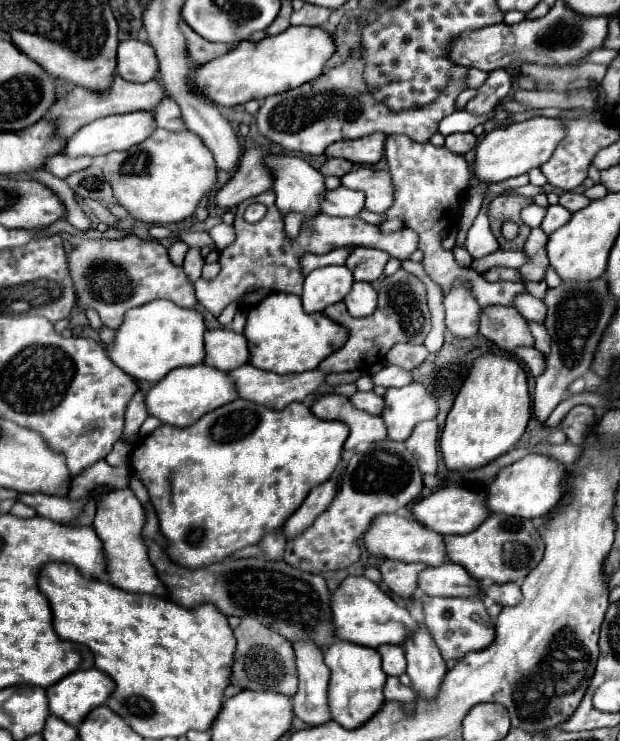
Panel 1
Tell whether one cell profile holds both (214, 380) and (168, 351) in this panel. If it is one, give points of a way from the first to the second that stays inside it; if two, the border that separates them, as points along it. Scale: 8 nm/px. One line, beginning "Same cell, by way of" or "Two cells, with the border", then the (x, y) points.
Two cells, with the border (150, 386), (160, 384), (170, 372), (173, 372), (173, 369), (192, 368), (193, 365), (200, 365), (203, 362)

